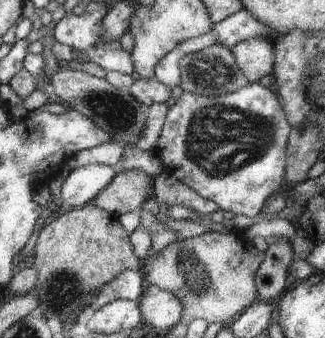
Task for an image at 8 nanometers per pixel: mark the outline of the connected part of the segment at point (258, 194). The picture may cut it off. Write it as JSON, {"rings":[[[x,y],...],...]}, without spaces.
{"rings":[[[247,83],[234,93],[219,95],[218,97],[202,97],[185,93],[181,95],[180,100],[175,106],[169,108],[166,115],[166,121],[162,128],[157,146],[153,149],[156,155],[163,161],[164,168],[171,173],[176,179],[179,179],[185,186],[193,188],[196,193],[199,193],[205,200],[216,202],[224,211],[229,210],[236,215],[243,214],[253,218],[265,206],[267,198],[278,192],[282,194],[285,190],[286,176],[286,150],[289,146],[290,132],[292,126],[287,122],[285,108],[282,106],[282,101],[273,91],[272,87],[263,87],[261,84]]]}

